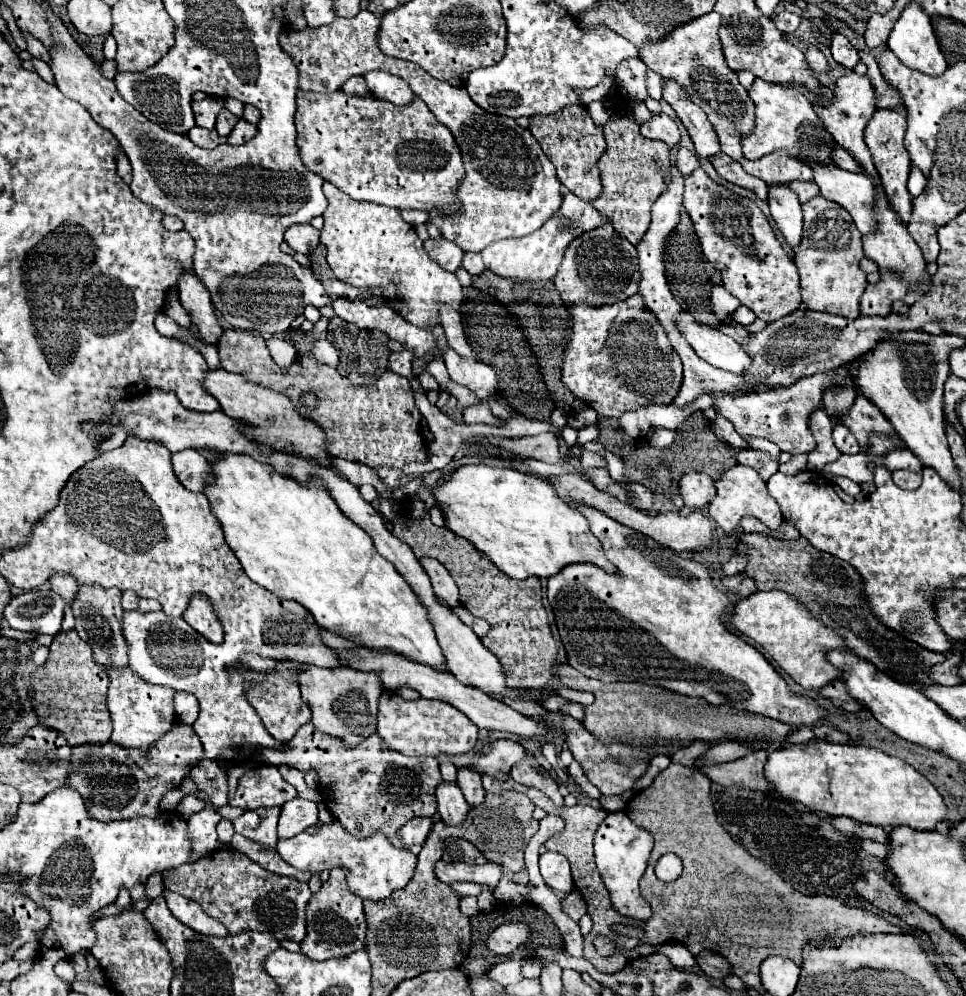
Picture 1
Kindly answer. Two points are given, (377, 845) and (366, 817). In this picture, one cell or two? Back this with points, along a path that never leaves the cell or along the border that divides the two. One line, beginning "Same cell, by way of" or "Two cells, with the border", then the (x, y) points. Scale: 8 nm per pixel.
Two cells, with the border (353, 836), (359, 838), (359, 840), (364, 840), (371, 837), (373, 833), (382, 833), (397, 848)

